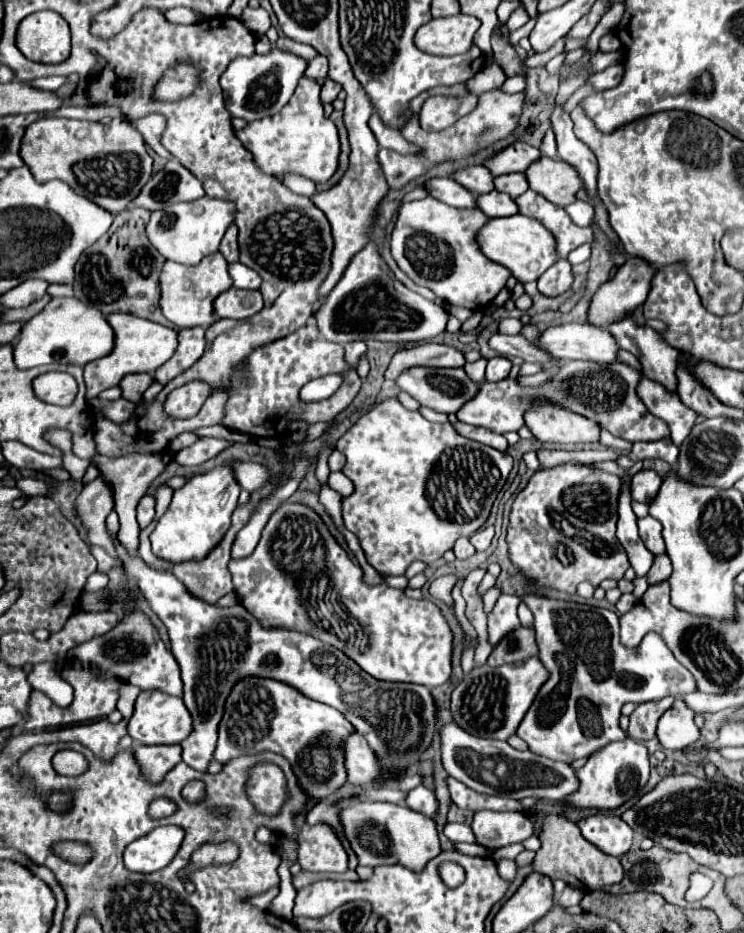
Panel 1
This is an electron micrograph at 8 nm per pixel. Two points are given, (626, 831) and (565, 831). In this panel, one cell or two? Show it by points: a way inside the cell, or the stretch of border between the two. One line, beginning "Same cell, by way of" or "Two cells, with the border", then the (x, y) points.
Two cells, with the border (578, 824), (583, 837), (589, 843), (595, 845), (597, 849), (607, 853), (607, 855), (620, 858)

